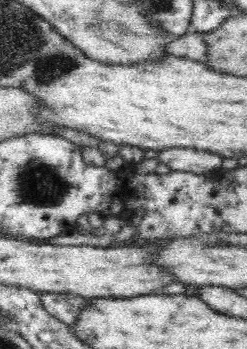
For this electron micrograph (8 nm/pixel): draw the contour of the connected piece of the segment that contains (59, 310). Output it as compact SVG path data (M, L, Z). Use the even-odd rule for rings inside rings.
M39 293L44 309L56 319L70 325L77 320L82 306L89 304L91 299L64 293Z

